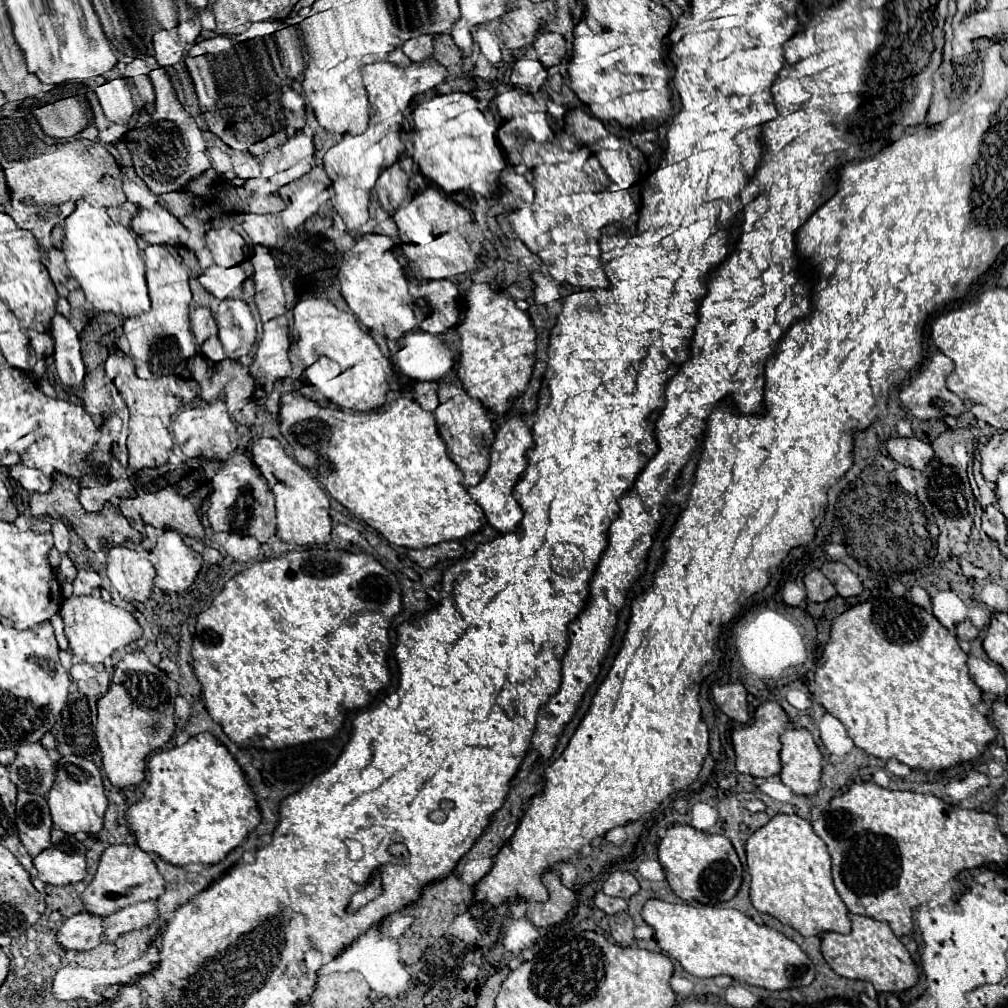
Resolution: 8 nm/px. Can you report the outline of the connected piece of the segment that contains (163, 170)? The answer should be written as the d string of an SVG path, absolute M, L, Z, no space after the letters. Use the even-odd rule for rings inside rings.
M169 120L163 122L151 122L141 128L133 128L123 136L123 142L127 144L133 168L137 176L147 184L147 188L155 194L175 192L183 190L191 180L195 180L199 174L211 168L211 162L205 154L205 142L201 136L201 130L193 120L187 124L173 124Z

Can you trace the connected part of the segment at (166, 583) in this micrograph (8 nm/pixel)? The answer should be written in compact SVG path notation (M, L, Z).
M165 530L159 536L153 554L157 558L155 586L167 594L187 590L203 564L201 554L187 546L183 538L173 530Z

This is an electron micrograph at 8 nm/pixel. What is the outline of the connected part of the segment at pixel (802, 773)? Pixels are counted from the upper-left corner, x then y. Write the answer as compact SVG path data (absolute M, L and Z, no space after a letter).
M789 728L781 736L781 780L795 794L815 794L821 780L823 754L807 728Z

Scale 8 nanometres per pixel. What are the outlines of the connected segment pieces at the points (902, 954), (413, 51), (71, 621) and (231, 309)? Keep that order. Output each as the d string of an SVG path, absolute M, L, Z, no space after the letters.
M851 914L851 922L853 930L849 934L825 932L821 938L821 952L833 972L851 980L869 980L877 992L901 992L917 984L917 966L887 922L857 914Z
M423 34L419 38L407 40L403 44L403 52L411 58L411 62L423 62L423 60L431 58L431 54L433 54L433 38Z
M75 596L63 602L61 606L61 618L63 618L63 626L65 626L65 636L69 640L69 648L73 650L73 654L91 664L97 666L101 664L105 658L109 658L115 650L125 648L127 644L135 642L137 638L141 638L143 630L137 624L137 620L123 608L105 602L99 596Z
M223 300L215 320L227 358L237 360L251 352L257 342L256 322L243 300Z

